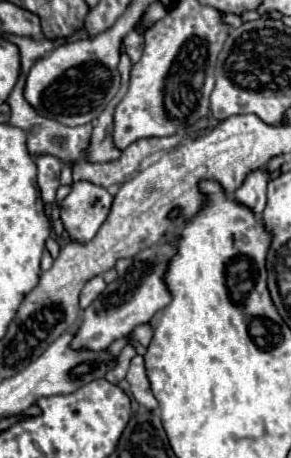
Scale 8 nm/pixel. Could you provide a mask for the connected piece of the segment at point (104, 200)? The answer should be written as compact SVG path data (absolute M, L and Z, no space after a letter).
M74 182L72 192L62 200L60 218L70 238L90 242L108 218L110 206L112 196L104 188L92 182Z

